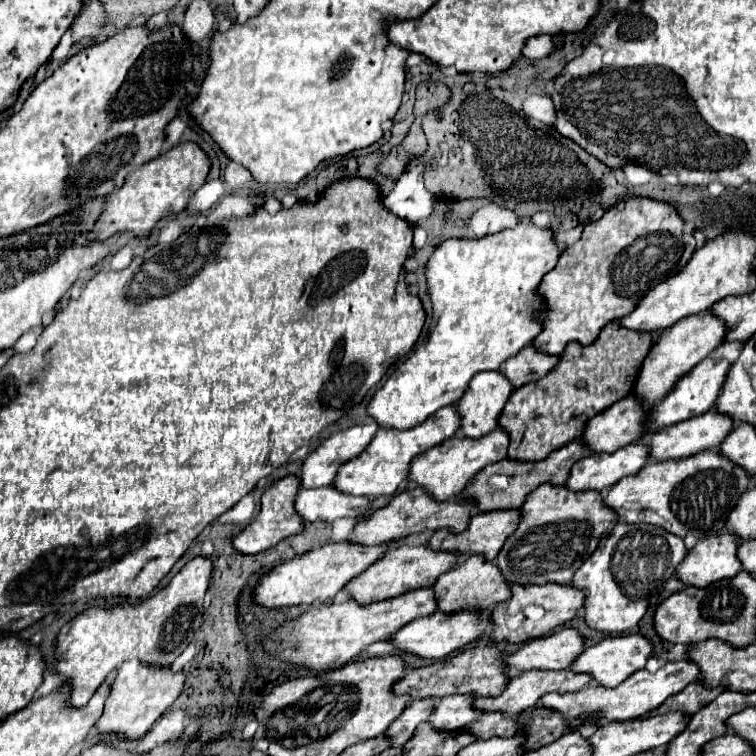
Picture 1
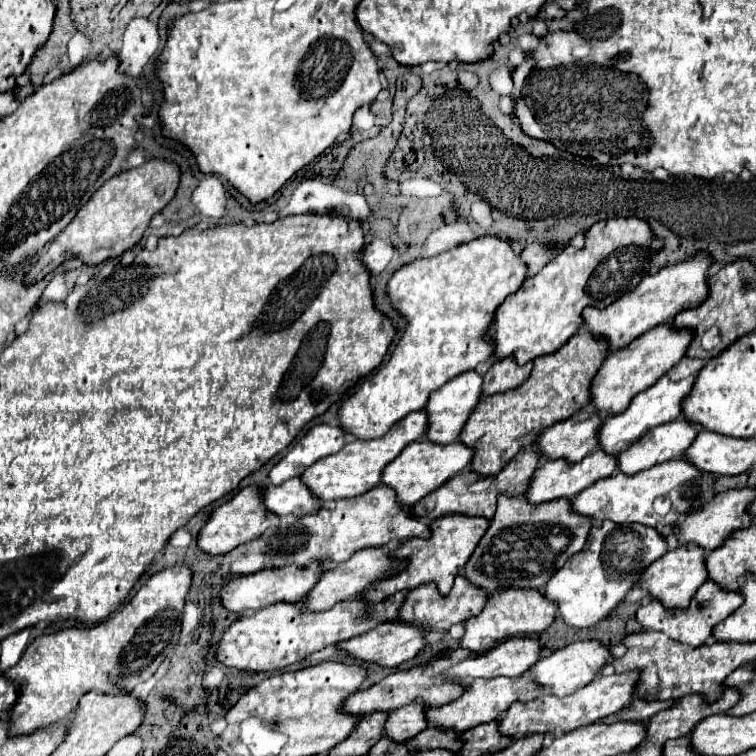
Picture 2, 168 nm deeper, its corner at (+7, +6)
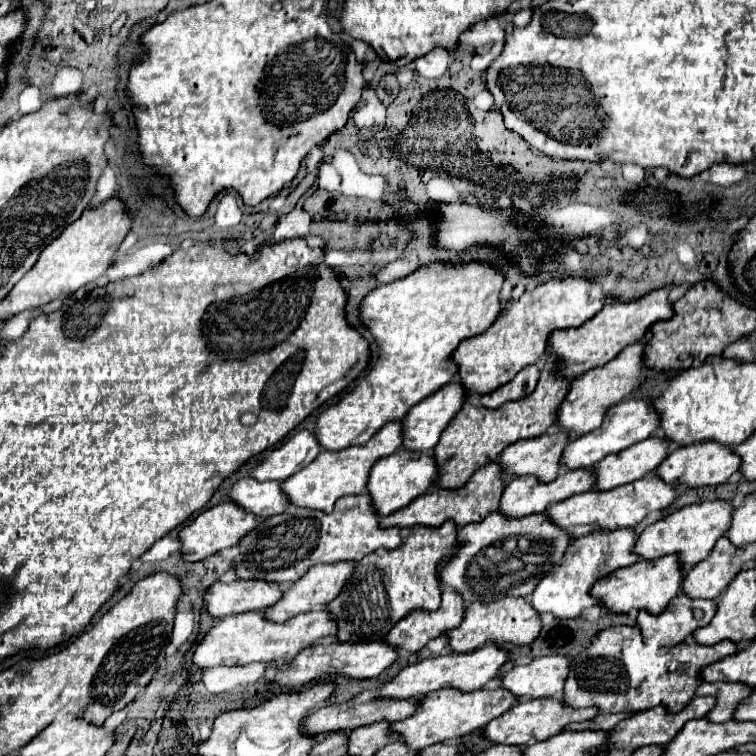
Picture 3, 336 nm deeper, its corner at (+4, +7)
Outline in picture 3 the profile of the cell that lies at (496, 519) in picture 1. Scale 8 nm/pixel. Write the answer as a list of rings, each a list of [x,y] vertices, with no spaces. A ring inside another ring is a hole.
[[[455,521],[441,527],[415,525],[399,549],[385,551],[381,557],[369,553],[357,563],[357,569],[335,601],[327,605],[331,617],[339,621],[339,641],[381,641],[389,629],[413,609],[435,611],[441,605],[439,565],[457,555],[461,543]]]

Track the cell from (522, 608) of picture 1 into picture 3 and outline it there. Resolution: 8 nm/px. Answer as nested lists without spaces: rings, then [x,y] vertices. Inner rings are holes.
[[[505,597],[505,599],[493,601],[493,603],[481,603],[481,601],[471,603],[465,609],[463,623],[459,627],[447,631],[447,635],[449,635],[449,645],[455,653],[469,653],[469,651],[475,651],[479,647],[485,647],[485,643],[529,645],[537,639],[539,631],[541,631],[541,617],[531,607],[529,599],[525,599],[525,597]]]

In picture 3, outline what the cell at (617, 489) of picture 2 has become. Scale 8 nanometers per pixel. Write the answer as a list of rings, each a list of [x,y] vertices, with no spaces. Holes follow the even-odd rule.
[[[653,473],[653,475],[649,475],[649,477],[637,479],[637,481],[633,481],[633,483],[627,483],[627,485],[621,485],[621,487],[609,489],[609,491],[597,491],[597,489],[591,489],[591,491],[587,491],[587,493],[571,495],[569,499],[551,505],[551,507],[547,509],[547,515],[549,515],[559,527],[567,529],[571,537],[581,537],[581,535],[593,533],[595,529],[615,529],[615,525],[619,525],[619,527],[635,527],[635,525],[639,525],[639,523],[641,523],[651,511],[667,509],[677,497],[679,497],[679,489],[677,489],[675,485],[671,485],[671,483],[665,483],[663,479],[659,479],[659,477]]]

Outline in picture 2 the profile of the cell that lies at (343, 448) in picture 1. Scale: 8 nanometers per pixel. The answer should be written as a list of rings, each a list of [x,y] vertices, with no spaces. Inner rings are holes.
[[[482,236],[396,270],[386,292],[392,308],[406,320],[404,336],[398,340],[388,362],[368,376],[356,394],[342,402],[338,410],[340,426],[312,426],[296,444],[292,444],[292,448],[288,448],[284,458],[274,464],[268,474],[270,482],[280,484],[294,478],[312,466],[312,462],[338,452],[350,440],[348,434],[358,440],[384,436],[392,424],[410,412],[422,410],[434,390],[492,358],[492,344],[486,336],[490,322],[506,296],[520,288],[524,274],[526,264],[520,260],[512,244],[498,236]]]

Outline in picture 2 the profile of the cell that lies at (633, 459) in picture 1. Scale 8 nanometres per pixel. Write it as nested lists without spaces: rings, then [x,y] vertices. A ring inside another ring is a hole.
[[[600,450],[588,454],[586,458],[582,458],[576,464],[568,464],[564,460],[562,462],[560,460],[542,462],[536,468],[536,472],[532,474],[532,484],[528,484],[528,490],[524,492],[524,498],[530,504],[542,504],[542,502],[550,502],[550,500],[556,500],[556,498],[574,498],[584,488],[592,486],[600,478],[612,476],[614,472],[616,472],[616,458],[608,456],[608,454],[600,454]]]

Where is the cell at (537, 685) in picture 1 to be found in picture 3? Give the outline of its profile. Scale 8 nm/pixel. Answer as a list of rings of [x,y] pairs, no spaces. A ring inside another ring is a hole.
[[[499,687],[499,689],[479,689],[479,691],[439,689],[435,693],[427,693],[427,697],[421,699],[419,711],[413,717],[397,721],[393,725],[393,731],[401,733],[401,737],[407,741],[407,745],[411,749],[421,751],[427,745],[435,745],[435,743],[441,743],[441,741],[447,741],[447,739],[457,739],[461,735],[483,729],[491,719],[503,715],[515,703],[517,703],[517,697],[503,687]]]

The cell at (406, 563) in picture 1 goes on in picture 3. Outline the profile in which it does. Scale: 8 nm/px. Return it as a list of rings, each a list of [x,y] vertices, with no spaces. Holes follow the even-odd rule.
[[[339,561],[335,565],[315,565],[311,567],[299,581],[297,585],[293,583],[281,597],[279,603],[275,603],[271,609],[267,609],[267,619],[271,621],[277,621],[277,623],[285,623],[289,621],[291,617],[299,615],[299,613],[307,613],[307,611],[313,611],[313,609],[319,609],[327,603],[331,603],[339,591],[343,589],[343,585],[351,579],[351,573],[355,569],[355,563],[353,561]]]

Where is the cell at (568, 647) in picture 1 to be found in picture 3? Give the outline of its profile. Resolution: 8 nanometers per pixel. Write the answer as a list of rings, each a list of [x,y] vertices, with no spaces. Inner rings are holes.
[[[487,645],[483,649],[465,653],[465,655],[445,655],[445,657],[433,657],[433,659],[423,659],[421,663],[409,665],[405,667],[393,681],[389,681],[387,685],[383,685],[381,689],[381,697],[395,697],[395,699],[417,699],[417,697],[425,697],[431,691],[437,689],[445,689],[445,687],[457,687],[461,691],[475,691],[475,689],[483,689],[489,681],[493,681],[499,671],[503,669],[505,663],[509,663],[511,659],[511,651],[503,649],[503,647],[495,647],[495,645]]]

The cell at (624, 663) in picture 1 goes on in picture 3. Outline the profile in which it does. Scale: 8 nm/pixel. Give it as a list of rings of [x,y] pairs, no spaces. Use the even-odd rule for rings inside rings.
[[[565,655],[539,657],[531,665],[515,665],[505,677],[503,687],[523,699],[563,697],[571,659]]]

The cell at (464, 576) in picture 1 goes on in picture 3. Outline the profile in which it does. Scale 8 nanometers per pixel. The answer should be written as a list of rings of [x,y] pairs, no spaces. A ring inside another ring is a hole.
[[[447,587],[443,589],[443,601],[437,611],[425,609],[411,611],[399,623],[393,625],[385,641],[415,653],[423,649],[431,639],[443,635],[449,629],[459,627],[463,621],[463,613],[465,613],[463,597],[459,597],[457,591]]]

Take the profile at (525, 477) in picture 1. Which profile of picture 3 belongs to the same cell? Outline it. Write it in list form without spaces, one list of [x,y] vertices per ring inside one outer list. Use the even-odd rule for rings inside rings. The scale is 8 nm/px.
[[[489,463],[483,469],[479,469],[471,481],[461,487],[461,489],[441,489],[441,487],[431,487],[425,495],[417,497],[407,505],[405,509],[399,509],[387,517],[381,517],[381,527],[413,527],[413,525],[427,525],[427,527],[439,527],[443,521],[453,519],[459,527],[483,521],[491,511],[499,509],[499,499],[505,487],[505,479],[501,473],[501,465]]]

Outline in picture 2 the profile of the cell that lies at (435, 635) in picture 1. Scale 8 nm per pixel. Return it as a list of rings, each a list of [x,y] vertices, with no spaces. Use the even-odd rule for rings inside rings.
[[[384,622],[362,636],[356,636],[352,640],[344,640],[344,642],[336,644],[336,648],[360,662],[374,662],[384,668],[396,668],[402,662],[414,658],[424,648],[424,644],[426,644],[424,630],[416,630],[416,626],[408,626],[408,624],[400,624],[400,622]]]

